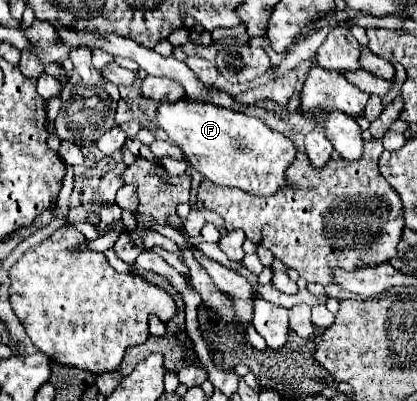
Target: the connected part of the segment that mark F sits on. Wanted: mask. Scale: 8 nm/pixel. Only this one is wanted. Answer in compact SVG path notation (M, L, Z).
M182 99L182 101L176 101L176 103L160 103L158 111L156 111L156 119L158 119L160 129L164 129L166 135L182 149L184 159L202 177L214 181L216 185L246 189L252 195L276 193L284 185L284 173L296 157L296 147L294 147L292 141L288 141L280 133L274 133L272 129L268 129L262 121L248 117L248 115L234 111L234 109Z

